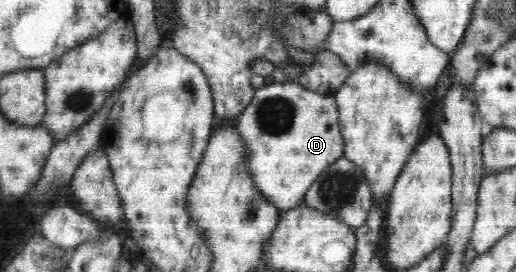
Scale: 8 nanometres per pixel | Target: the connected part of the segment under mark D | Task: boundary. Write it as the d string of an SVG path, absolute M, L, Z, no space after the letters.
M273 78L255 90L252 101L237 117L236 128L246 144L246 162L259 193L280 211L299 207L313 182L337 159L342 158L344 138L340 129L335 96L310 91L298 82L278 82Z

